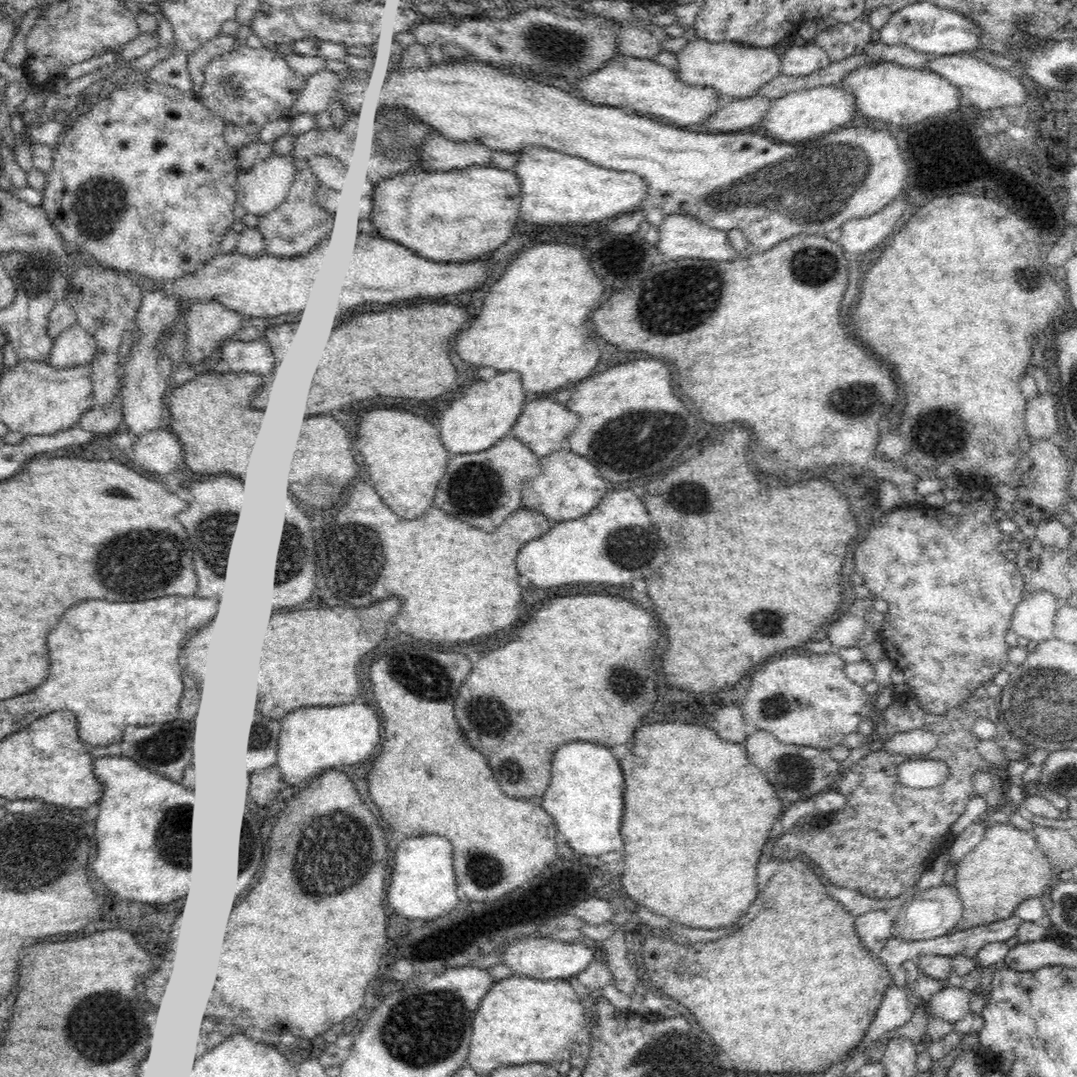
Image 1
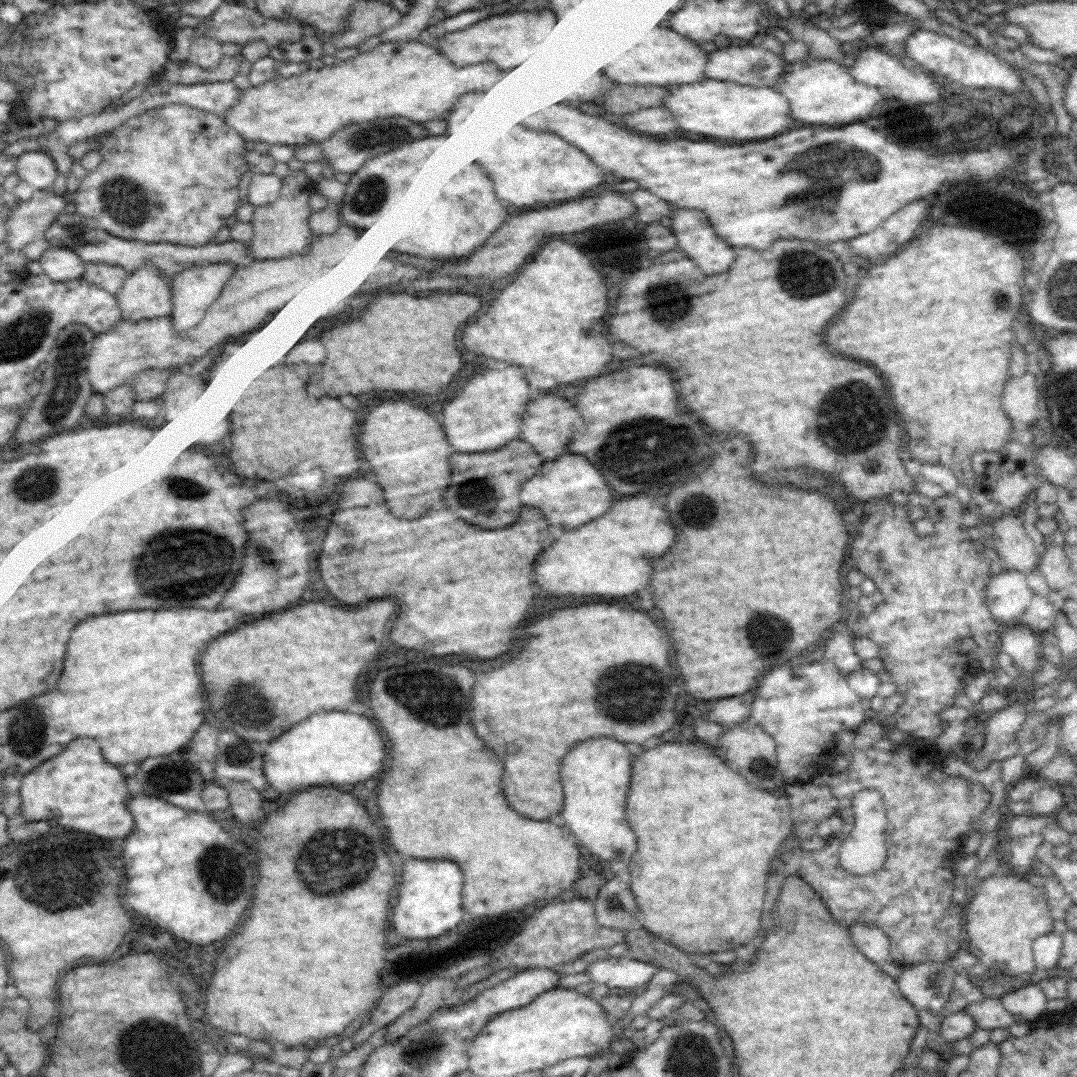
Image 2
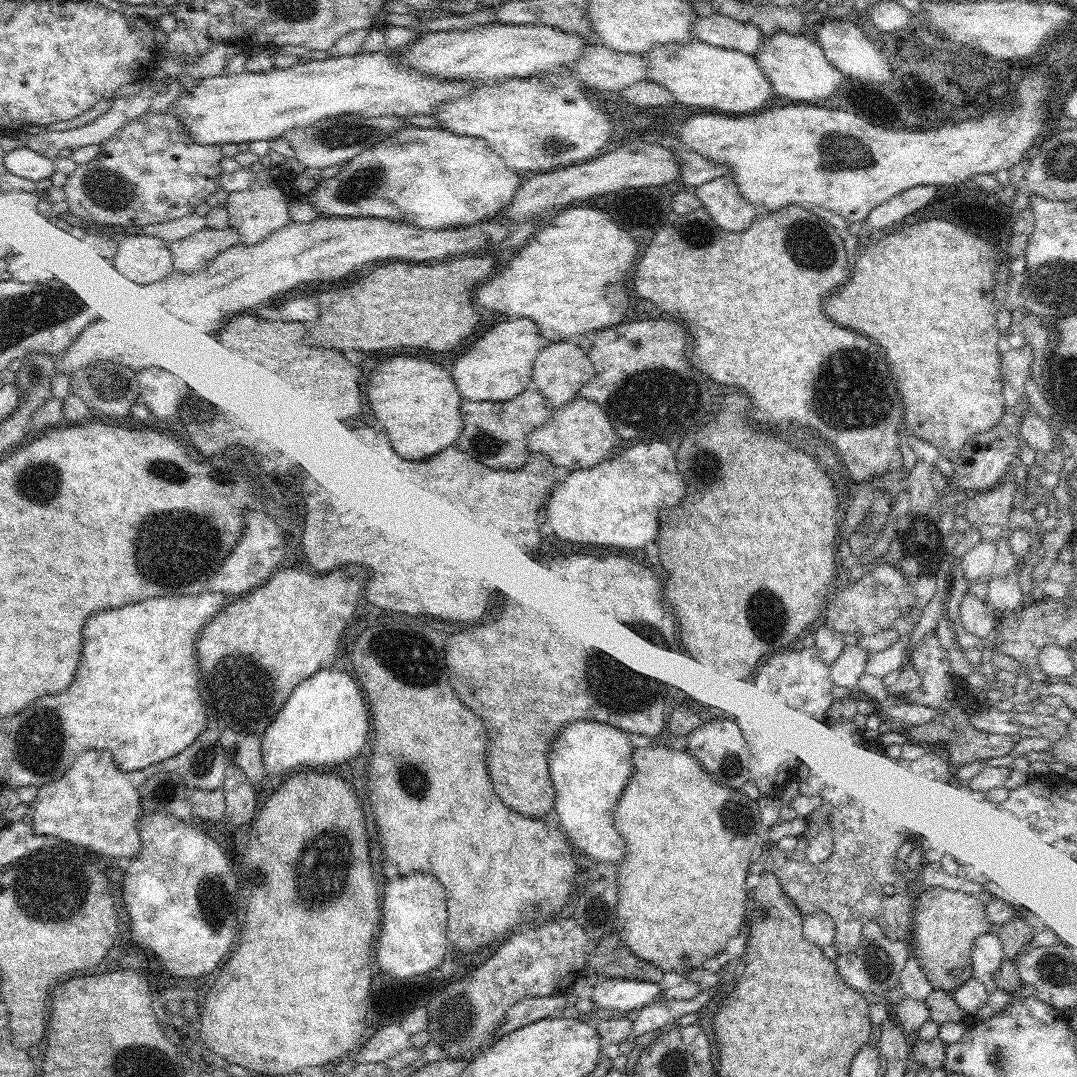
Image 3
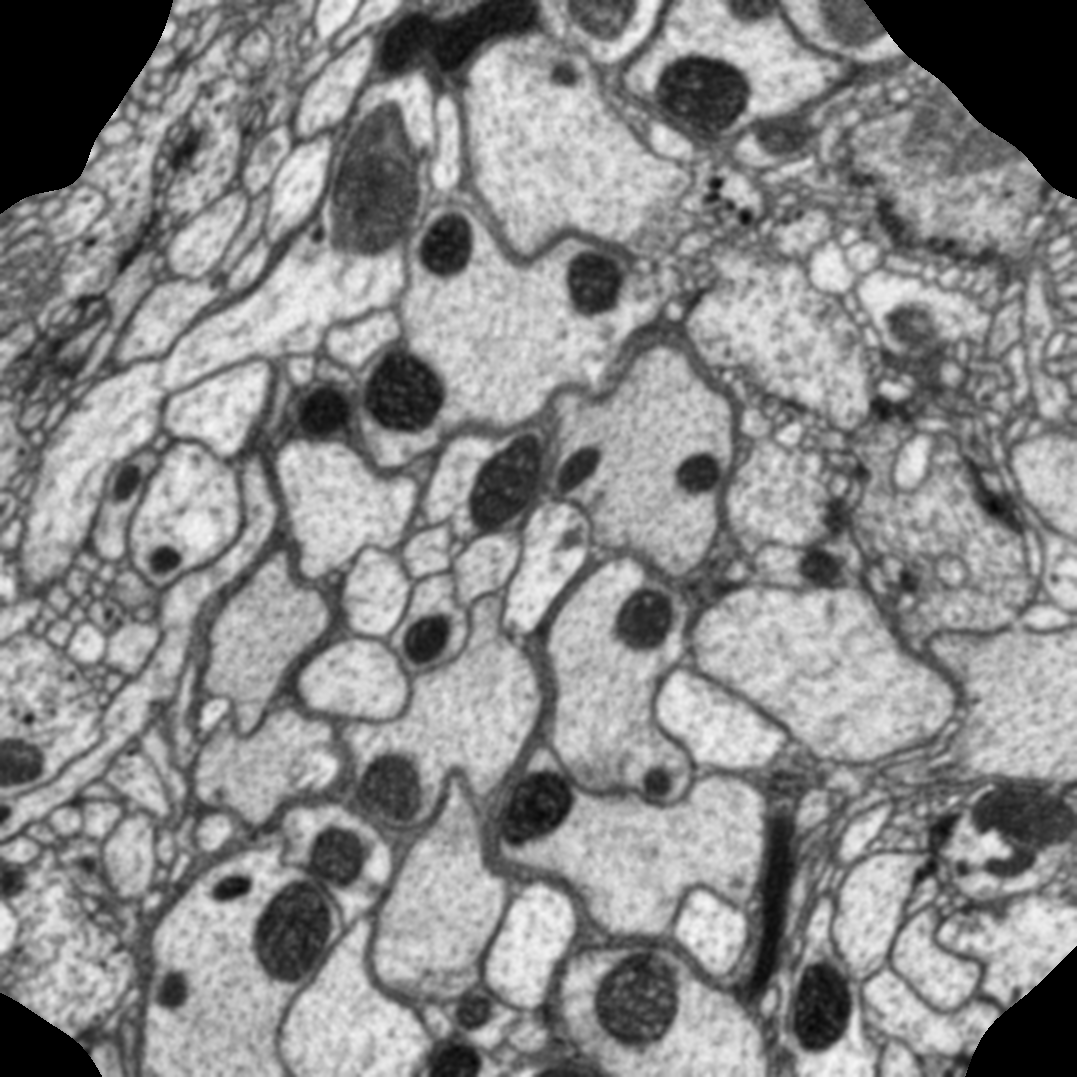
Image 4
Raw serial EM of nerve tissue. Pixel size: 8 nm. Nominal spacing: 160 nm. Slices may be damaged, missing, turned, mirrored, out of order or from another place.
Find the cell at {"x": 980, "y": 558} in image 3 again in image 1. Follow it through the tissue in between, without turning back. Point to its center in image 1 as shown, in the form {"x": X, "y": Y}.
{"x": 1033, "y": 619}

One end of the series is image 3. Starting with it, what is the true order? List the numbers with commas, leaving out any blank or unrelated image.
3, 2, 4, 1

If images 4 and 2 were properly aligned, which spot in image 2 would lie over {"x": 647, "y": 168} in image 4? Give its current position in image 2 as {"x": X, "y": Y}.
{"x": 978, "y": 408}

